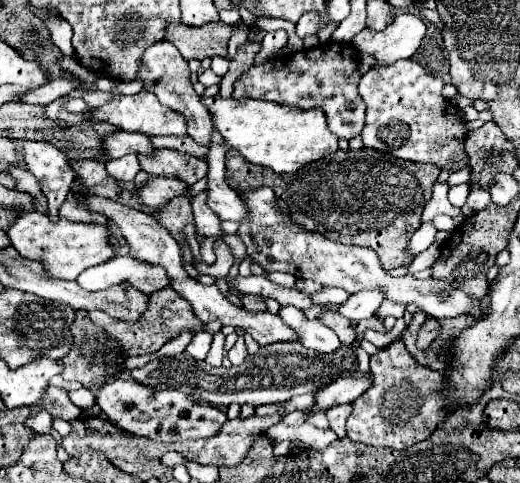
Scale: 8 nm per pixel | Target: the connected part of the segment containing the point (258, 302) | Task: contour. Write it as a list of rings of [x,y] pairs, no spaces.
[[[246,295],[246,297],[242,299],[242,303],[244,303],[244,307],[250,309],[250,311],[264,311],[264,309],[266,309],[264,299],[262,299],[262,297],[256,297],[256,295]]]

